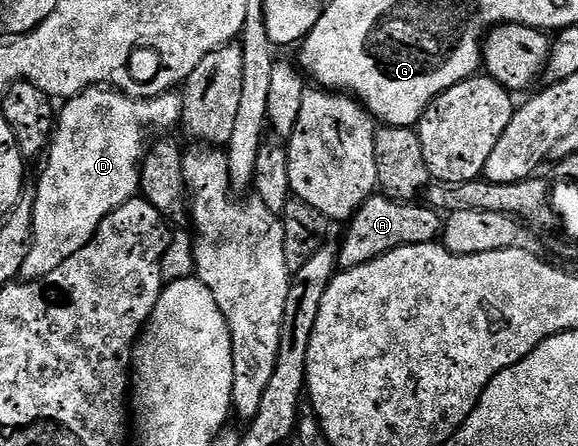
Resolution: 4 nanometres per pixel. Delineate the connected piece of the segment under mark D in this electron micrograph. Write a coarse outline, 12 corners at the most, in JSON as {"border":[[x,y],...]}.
{"border":[[91,88],[56,114],[22,278],[139,193],[146,126],[182,95]]}

